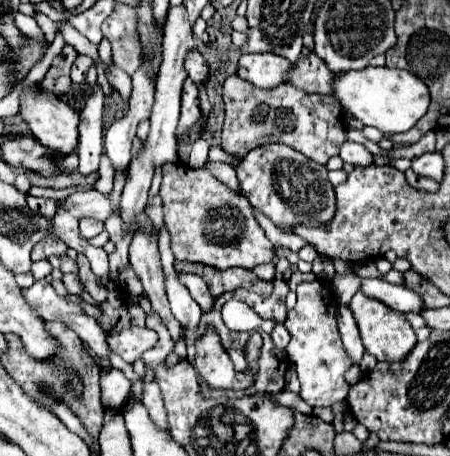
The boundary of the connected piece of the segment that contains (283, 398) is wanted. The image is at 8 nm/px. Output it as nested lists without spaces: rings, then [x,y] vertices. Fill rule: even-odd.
[[[282,390],[278,393],[267,393],[264,392],[264,395],[270,397],[272,400],[277,403],[287,406],[289,408],[295,408],[298,412],[304,413],[306,415],[312,414],[312,407],[310,407],[298,394]]]

